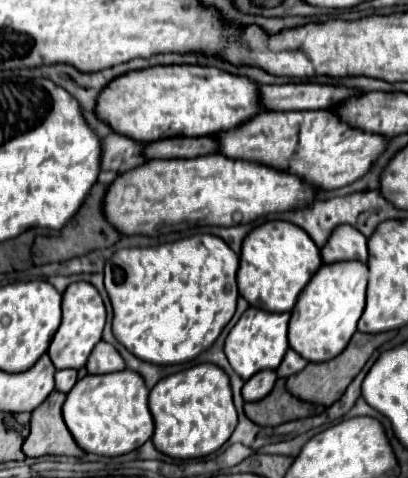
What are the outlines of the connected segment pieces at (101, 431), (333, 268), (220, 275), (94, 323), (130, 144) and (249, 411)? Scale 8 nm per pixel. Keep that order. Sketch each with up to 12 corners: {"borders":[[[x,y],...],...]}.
{"borders":[[[132,370],[84,376],[62,414],[78,446],[132,452],[154,434]],[[322,264],[294,304],[290,348],[336,358],[364,312],[366,264]],[[212,234],[106,262],[112,332],[152,364],[194,360],[236,310]],[[90,282],[62,294],[48,356],[82,368],[102,340],[106,308]],[[122,134],[102,138],[102,170],[142,166],[144,144]],[[280,378],[266,398],[246,402],[246,416],[278,426],[310,414]]]}

